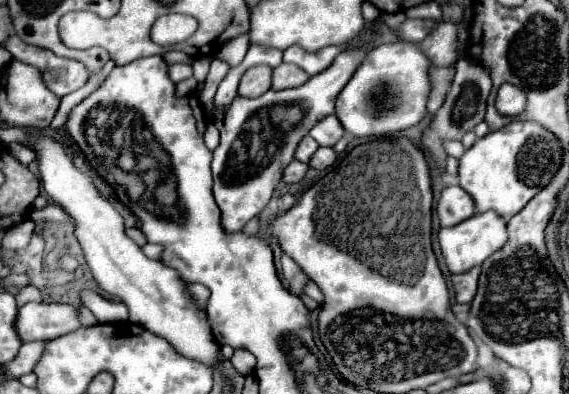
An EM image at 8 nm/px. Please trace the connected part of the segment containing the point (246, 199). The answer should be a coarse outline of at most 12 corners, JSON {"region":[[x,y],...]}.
{"region":[[350,44],[298,88],[216,112],[226,232],[266,208],[298,142],[364,60]]}

